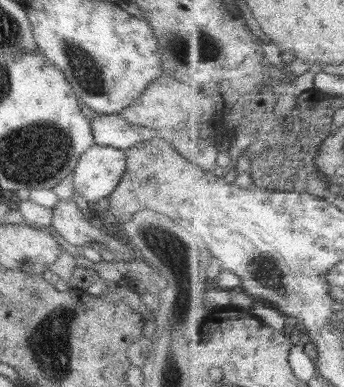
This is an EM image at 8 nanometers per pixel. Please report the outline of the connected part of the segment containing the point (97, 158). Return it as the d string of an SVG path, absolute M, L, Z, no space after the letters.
M91 145L75 167L74 192L88 203L98 202L114 192L125 171L125 150Z

